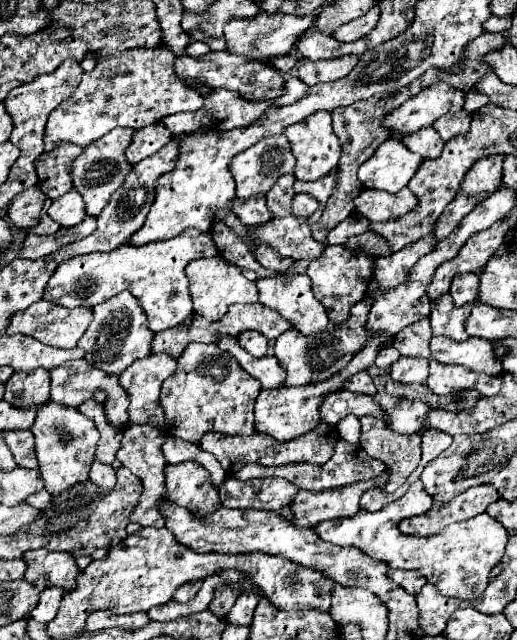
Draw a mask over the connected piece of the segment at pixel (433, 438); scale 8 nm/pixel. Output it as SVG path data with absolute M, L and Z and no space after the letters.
M425 430L423 432L423 456L421 456L421 462L419 466L415 468L415 472L411 474L409 482L417 480L423 472L423 468L427 466L427 462L431 462L433 458L437 458L449 444L451 444L453 436L449 436L447 432L439 432L439 430Z

